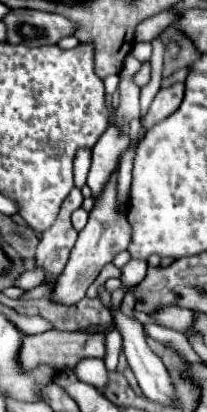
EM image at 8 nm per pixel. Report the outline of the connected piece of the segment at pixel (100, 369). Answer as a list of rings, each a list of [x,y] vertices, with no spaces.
[[[82,359],[76,367],[74,373],[78,375],[80,381],[94,385],[96,389],[104,389],[108,381],[108,371],[102,359]]]

